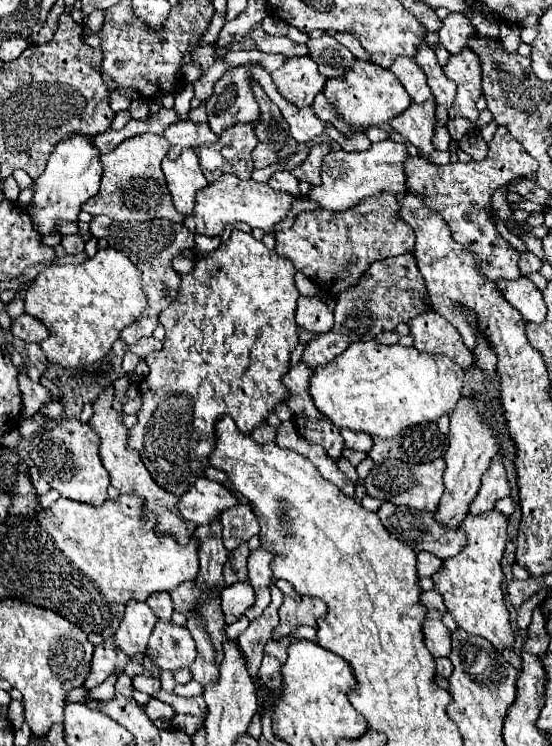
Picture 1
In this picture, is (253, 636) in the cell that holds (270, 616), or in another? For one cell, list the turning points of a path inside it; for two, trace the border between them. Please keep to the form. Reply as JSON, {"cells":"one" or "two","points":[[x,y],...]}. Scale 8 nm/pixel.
{"cells":"one","points":[[265,628]]}

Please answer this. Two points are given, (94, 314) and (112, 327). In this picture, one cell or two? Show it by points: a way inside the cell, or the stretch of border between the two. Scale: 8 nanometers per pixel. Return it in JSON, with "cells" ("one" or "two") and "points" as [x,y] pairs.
{"cells":"one","points":[[103,322]]}

